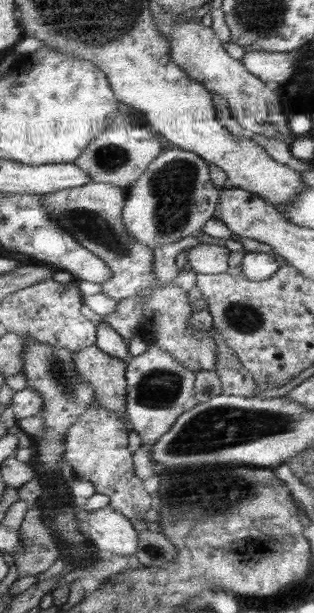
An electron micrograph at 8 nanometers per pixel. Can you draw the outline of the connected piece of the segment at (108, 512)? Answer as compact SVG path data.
M108 505L96 512L82 514L83 530L100 555L134 556L139 551L140 536L132 520Z

